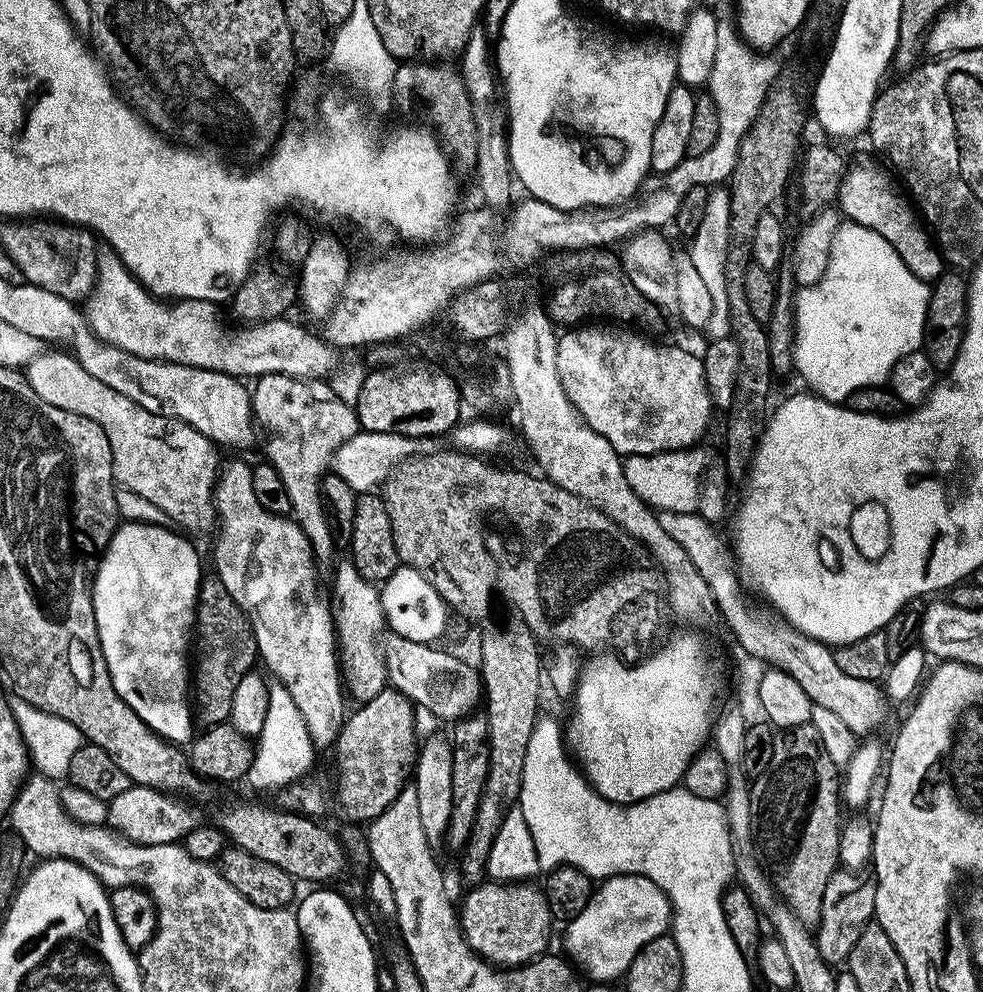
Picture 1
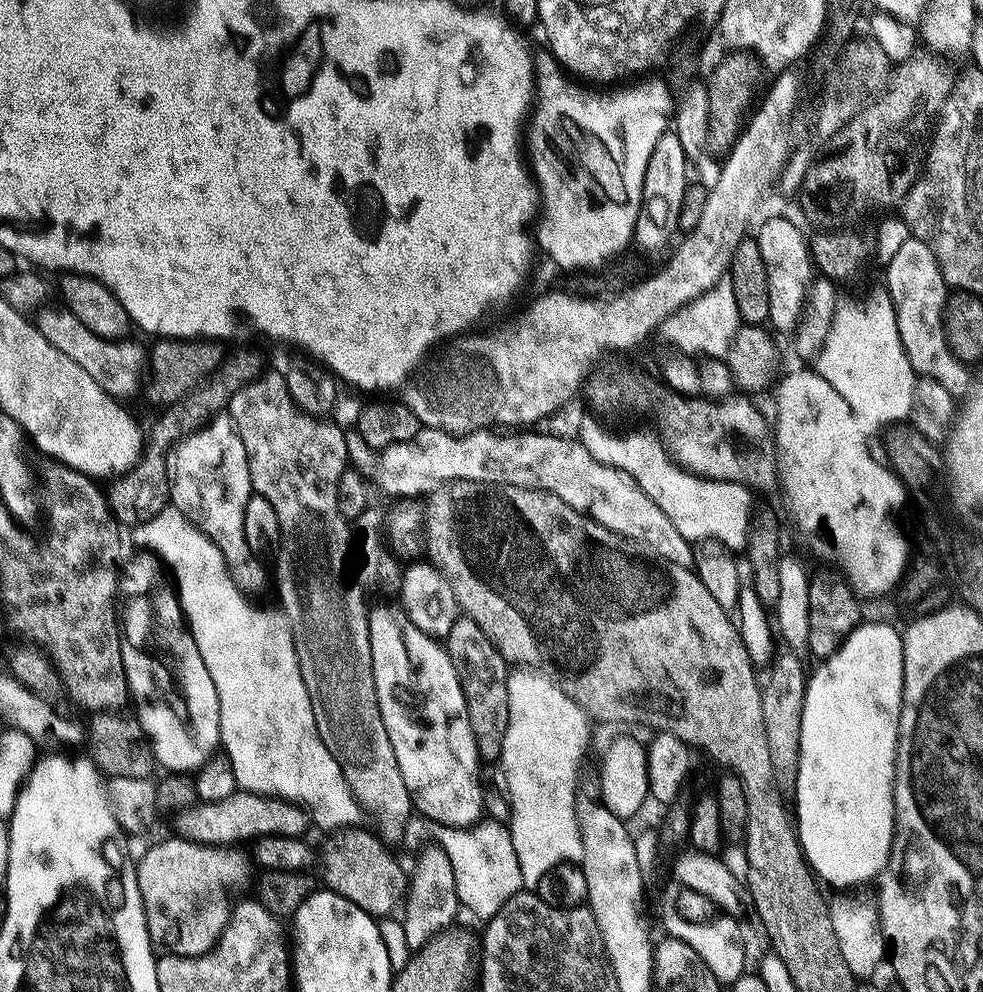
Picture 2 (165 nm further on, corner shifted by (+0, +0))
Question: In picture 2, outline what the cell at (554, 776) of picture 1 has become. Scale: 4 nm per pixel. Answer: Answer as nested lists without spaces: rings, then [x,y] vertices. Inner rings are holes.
[[[516,670],[510,675],[510,726],[504,739],[504,780],[512,799],[510,829],[522,870],[522,882],[528,890],[539,889],[545,875],[561,865],[579,865],[583,858],[583,840],[579,818],[576,817],[576,799],[582,788],[580,767],[588,756],[592,728],[588,716],[578,705],[566,702],[560,687],[531,670]]]

